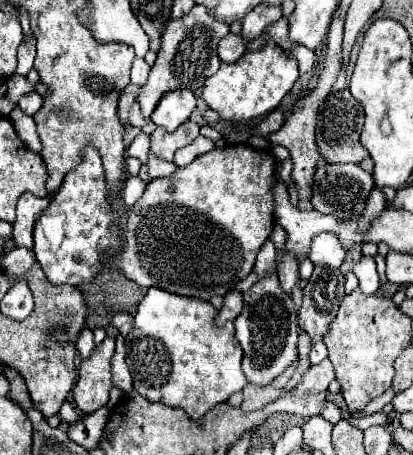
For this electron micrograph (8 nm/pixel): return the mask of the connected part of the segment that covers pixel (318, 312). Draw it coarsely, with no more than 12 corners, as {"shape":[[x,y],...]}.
{"shape":[[315,266],[303,288],[299,326],[313,342],[345,296],[341,270]]}

